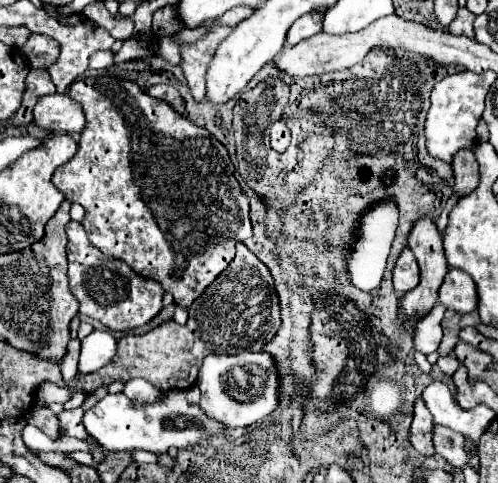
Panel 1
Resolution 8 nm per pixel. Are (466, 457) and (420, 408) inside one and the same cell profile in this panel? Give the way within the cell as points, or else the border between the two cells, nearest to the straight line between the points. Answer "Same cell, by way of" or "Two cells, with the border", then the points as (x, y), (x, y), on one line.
Two cells, with the border (435, 453), (435, 449), (432, 443), (432, 433), (436, 423)

